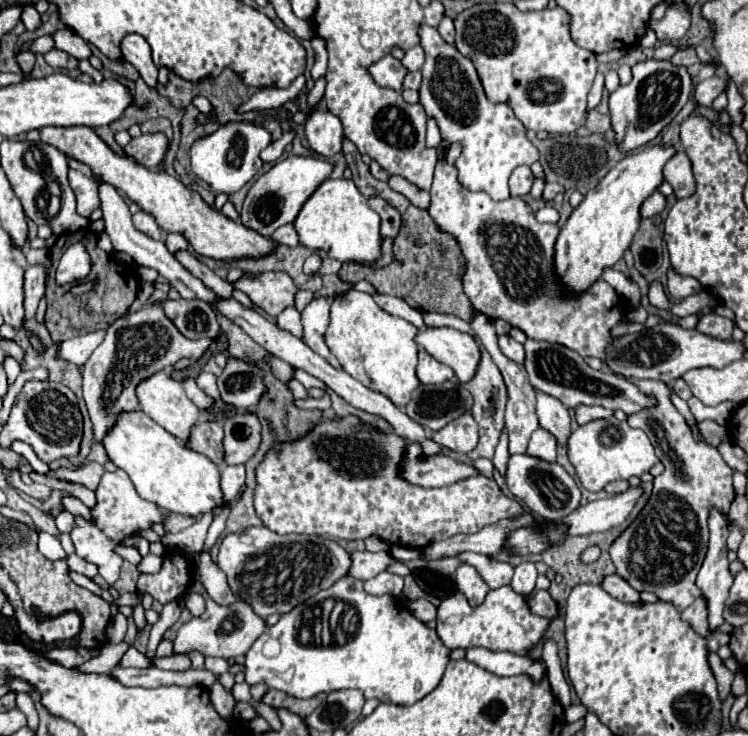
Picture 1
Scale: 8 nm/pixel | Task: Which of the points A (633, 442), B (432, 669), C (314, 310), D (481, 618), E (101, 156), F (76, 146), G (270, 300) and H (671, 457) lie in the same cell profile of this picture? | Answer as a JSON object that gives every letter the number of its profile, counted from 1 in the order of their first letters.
{"A":1,"B":2,"C":3,"D":4,"E":5,"F":5,"G":6,"H":7}

